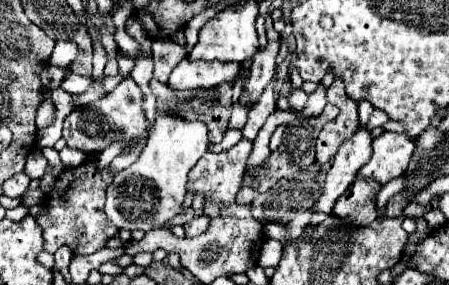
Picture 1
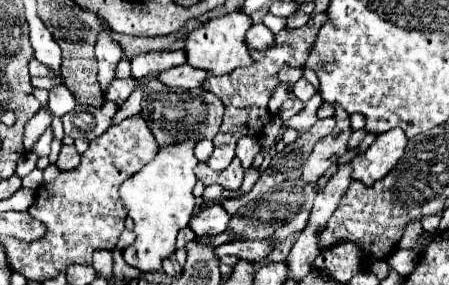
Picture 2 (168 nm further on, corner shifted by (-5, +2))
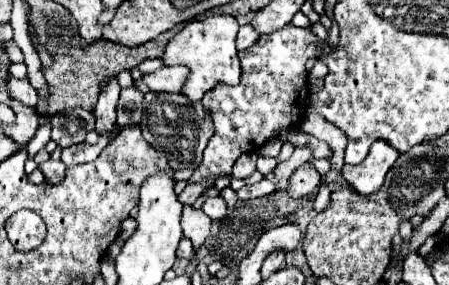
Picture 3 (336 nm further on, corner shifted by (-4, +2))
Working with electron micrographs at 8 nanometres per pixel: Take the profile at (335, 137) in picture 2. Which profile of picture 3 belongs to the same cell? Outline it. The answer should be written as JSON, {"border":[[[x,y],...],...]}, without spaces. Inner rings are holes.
{"border":[[[301,165],[289,179],[289,185],[287,185],[287,193],[289,197],[293,199],[301,199],[301,197],[307,197],[311,193],[315,193],[315,189],[319,187],[319,173],[311,167],[311,165]]]}

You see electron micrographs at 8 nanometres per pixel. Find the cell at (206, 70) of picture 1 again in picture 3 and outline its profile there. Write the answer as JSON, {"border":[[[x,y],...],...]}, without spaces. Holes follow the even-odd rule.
{"border":[[[161,67],[153,73],[143,75],[139,81],[135,81],[133,85],[141,91],[141,93],[179,93],[185,79],[187,79],[187,67]]]}

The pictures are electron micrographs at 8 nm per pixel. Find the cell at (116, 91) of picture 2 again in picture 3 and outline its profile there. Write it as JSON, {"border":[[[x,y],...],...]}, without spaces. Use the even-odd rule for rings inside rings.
{"border":[[[135,87],[123,89],[117,105],[117,127],[129,127],[129,125],[139,125],[143,117],[143,93],[137,91]]]}

